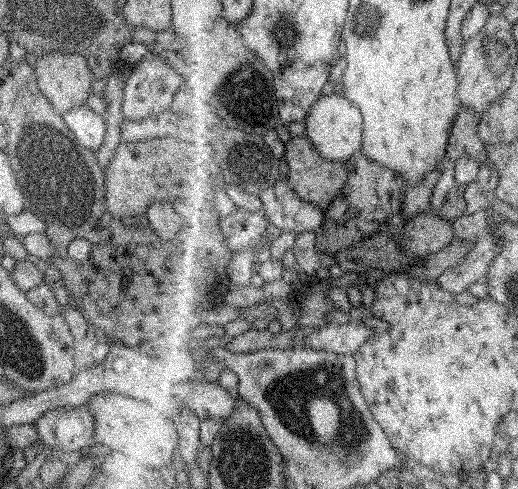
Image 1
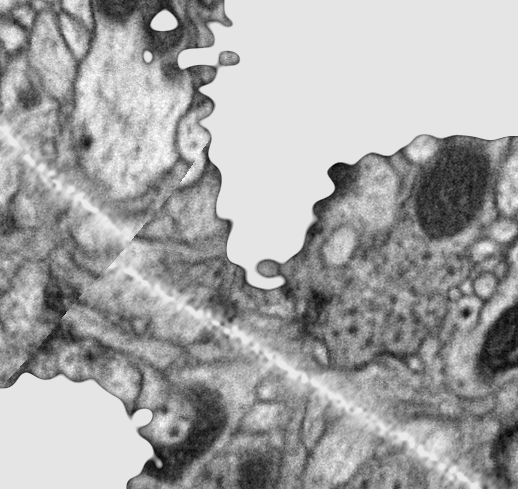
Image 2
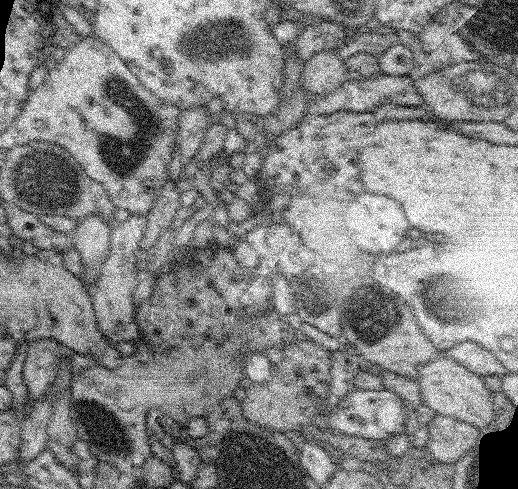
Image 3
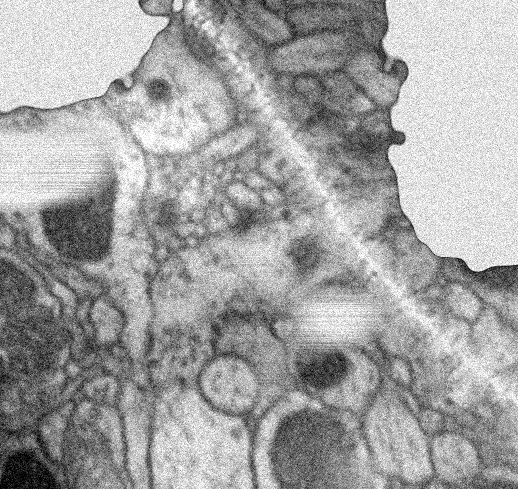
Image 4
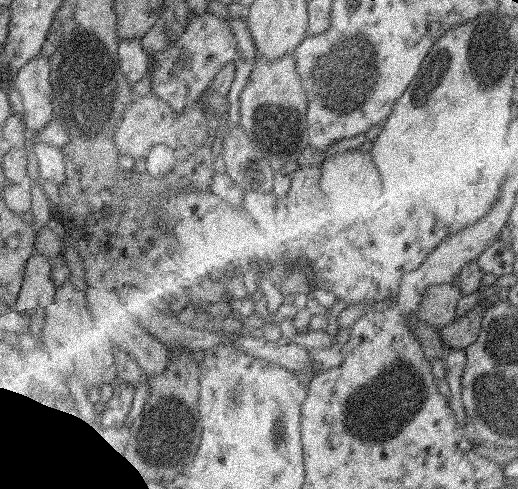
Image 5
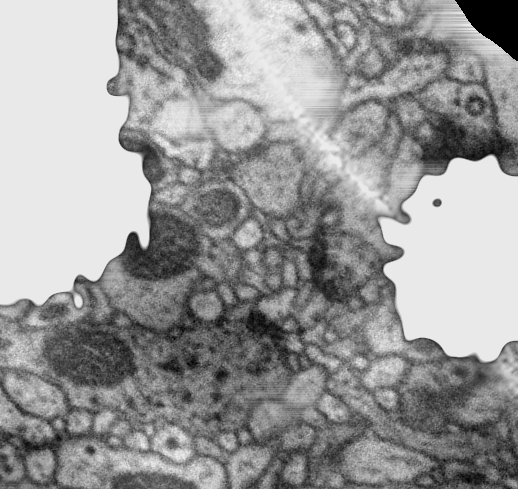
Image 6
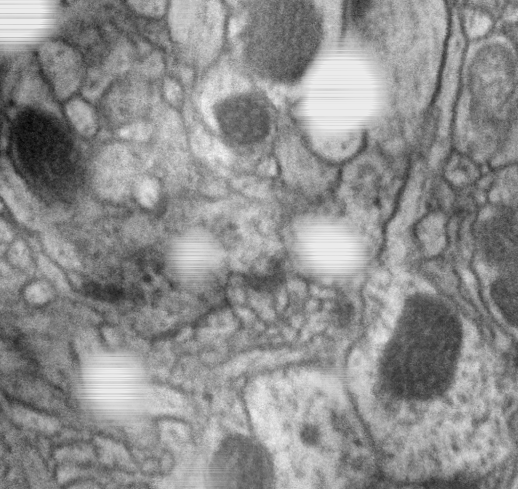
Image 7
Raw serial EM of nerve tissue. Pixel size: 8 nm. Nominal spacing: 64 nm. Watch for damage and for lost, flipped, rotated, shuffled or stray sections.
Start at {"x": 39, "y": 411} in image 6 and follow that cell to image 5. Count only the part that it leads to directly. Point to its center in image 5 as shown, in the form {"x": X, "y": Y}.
{"x": 32, "y": 82}

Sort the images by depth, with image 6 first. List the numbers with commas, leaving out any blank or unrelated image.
6, 2, 1, 3, 5, 7, 4

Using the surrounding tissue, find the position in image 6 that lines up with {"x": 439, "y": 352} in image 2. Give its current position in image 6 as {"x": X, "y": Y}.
{"x": 217, "y": 450}

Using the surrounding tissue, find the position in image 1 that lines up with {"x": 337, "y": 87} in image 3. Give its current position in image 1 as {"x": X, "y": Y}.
{"x": 420, "y": 214}

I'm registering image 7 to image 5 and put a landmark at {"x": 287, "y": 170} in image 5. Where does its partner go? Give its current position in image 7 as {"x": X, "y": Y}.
{"x": 270, "y": 149}

